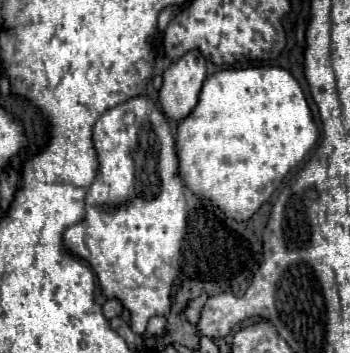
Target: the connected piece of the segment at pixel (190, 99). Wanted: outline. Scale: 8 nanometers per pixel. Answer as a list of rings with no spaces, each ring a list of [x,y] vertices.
[[[198,50],[186,52],[178,62],[174,62],[166,72],[164,72],[164,84],[160,88],[160,106],[164,114],[172,120],[182,120],[192,112],[192,108],[198,102],[198,94],[202,88],[202,82],[206,78],[206,60]]]

